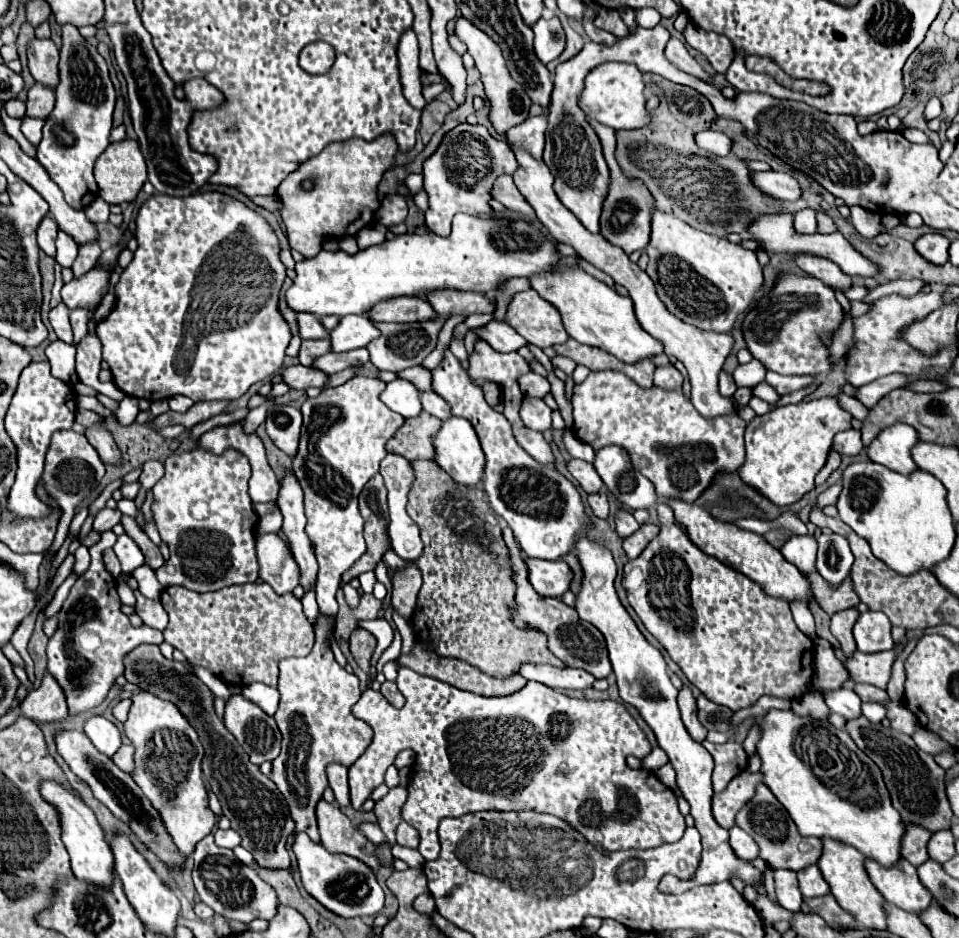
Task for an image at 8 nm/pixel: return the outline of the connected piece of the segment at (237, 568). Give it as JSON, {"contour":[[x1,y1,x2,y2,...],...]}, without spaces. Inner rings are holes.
{"contour":[[193,449,183,455,169,455,165,459,165,475,153,487,151,511,161,533,169,545,171,559,159,567,157,579,163,587,183,585,191,591,219,591,229,585,253,583,257,579,255,557,255,511,247,493,251,467,237,451,227,451,225,457,215,457,203,449],[193,503,207,503,209,517,195,519,191,515]]}

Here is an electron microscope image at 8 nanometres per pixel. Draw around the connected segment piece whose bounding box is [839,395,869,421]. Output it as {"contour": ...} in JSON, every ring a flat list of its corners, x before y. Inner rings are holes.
{"contour":[[841,395,839,399,843,399,841,401,841,405,845,405,845,407,849,407,849,413,855,417,855,419,865,419,867,417,867,413,869,413,869,409,859,401,859,399,855,399,855,397,849,397,849,395]]}

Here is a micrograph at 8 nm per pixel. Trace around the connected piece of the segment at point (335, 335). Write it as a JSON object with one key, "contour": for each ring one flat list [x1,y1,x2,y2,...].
{"contour":[[347,315,335,331,331,331,331,347,335,353,367,347,381,333,367,315]]}

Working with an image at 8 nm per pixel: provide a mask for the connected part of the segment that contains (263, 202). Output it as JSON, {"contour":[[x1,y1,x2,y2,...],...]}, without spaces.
{"contour":[[276,195,253,197,253,201,255,201,257,205,261,205,261,207,271,212,279,212,283,206,282,202]]}

